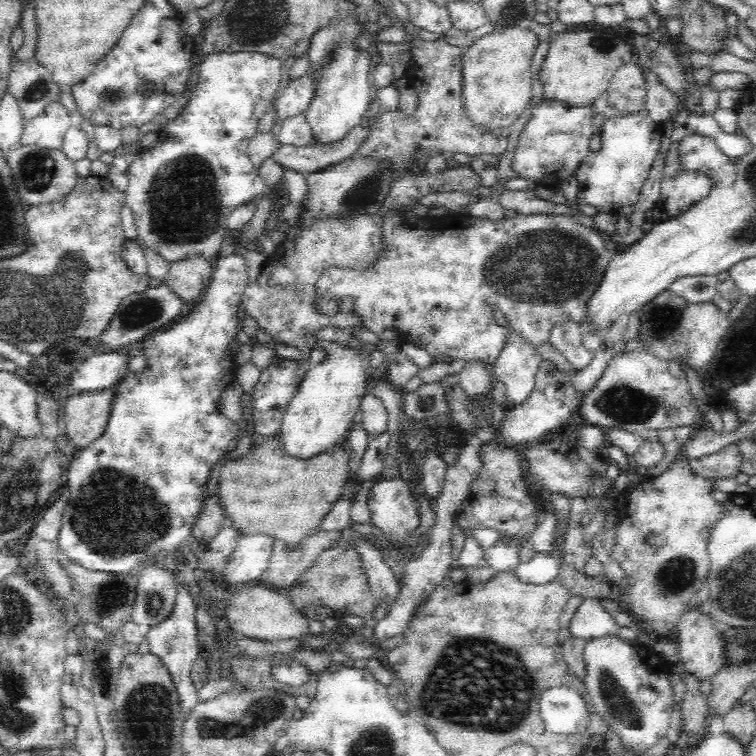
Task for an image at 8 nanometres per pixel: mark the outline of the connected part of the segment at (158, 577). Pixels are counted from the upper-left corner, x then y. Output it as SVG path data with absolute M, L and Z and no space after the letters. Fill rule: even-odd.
M152 564L143 568L138 578L140 584L131 622L154 629L175 614L179 600L178 584L172 572L158 570Z

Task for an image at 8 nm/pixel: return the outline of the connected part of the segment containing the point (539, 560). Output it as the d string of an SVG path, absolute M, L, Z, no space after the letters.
M546 553L535 554L528 562L519 562L515 568L520 582L544 586L558 580L559 560Z

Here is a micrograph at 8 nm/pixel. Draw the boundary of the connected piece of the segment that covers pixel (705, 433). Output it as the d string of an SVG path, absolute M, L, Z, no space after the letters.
M700 429L694 430L689 441L685 444L682 457L685 459L699 459L716 454L722 451L726 446L735 444L742 440L742 436L736 436L736 431L724 432Z

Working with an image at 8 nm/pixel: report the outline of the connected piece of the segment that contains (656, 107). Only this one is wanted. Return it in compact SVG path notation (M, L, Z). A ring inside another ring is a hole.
M645 66L643 73L646 89L645 108L648 116L661 125L672 118L680 99L668 88L668 85L658 79L654 69Z

